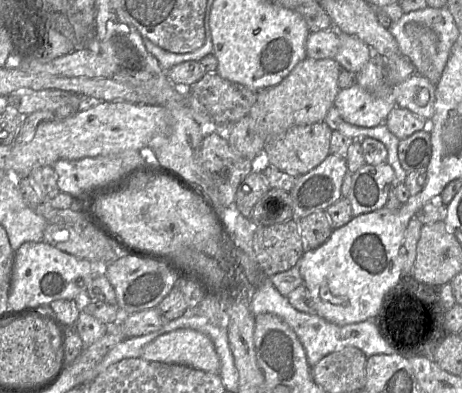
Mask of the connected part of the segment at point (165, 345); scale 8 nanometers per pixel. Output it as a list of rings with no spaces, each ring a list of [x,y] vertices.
[[[187,328],[158,336],[144,346],[141,358],[147,361],[181,364],[212,374],[219,374],[220,360],[212,340]]]

